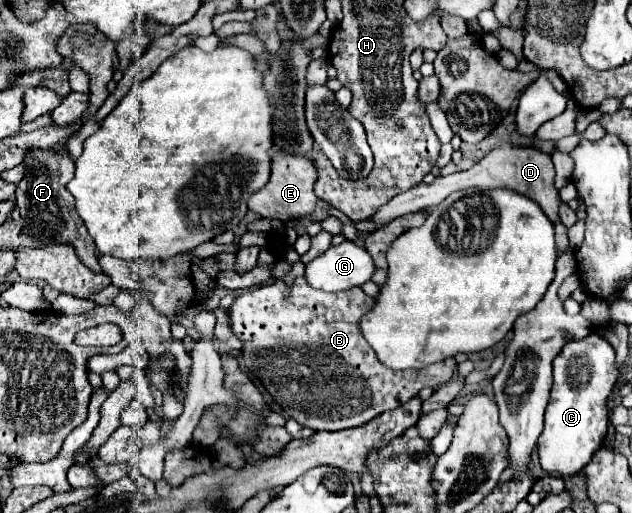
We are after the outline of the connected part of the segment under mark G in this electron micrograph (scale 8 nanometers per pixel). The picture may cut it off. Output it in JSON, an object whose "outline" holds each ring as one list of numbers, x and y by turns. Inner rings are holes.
{"outline":[[342,241,310,261,306,265,304,279,314,289,344,291,370,281,374,271,376,267,372,257,364,247,358,247,352,241]]}

